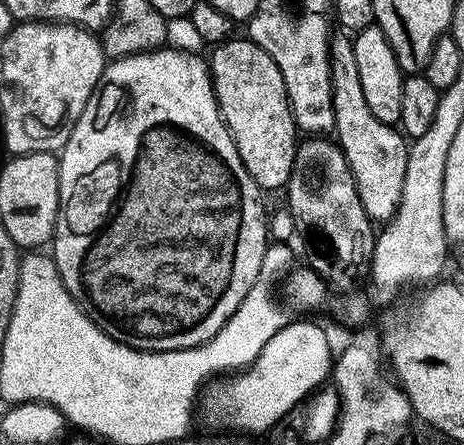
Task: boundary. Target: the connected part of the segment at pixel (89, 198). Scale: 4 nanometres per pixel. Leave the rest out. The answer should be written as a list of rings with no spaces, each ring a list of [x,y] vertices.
[[[165,46],[156,49],[154,52],[143,52],[142,54],[134,54],[133,56],[123,56],[121,60],[112,60],[105,67],[103,74],[100,75],[100,82],[96,91],[92,93],[92,97],[86,102],[86,110],[82,110],[82,114],[70,134],[70,138],[64,143],[64,147],[58,156],[60,162],[60,218],[56,221],[56,234],[54,237],[56,252],[54,251],[54,259],[56,268],[59,269],[60,277],[64,282],[64,288],[75,298],[77,304],[80,305],[80,309],[103,332],[110,334],[110,338],[114,338],[126,346],[137,348],[143,352],[173,352],[174,350],[197,348],[198,346],[202,346],[202,342],[214,338],[226,326],[226,322],[231,315],[242,306],[242,300],[246,298],[246,294],[249,293],[250,288],[254,286],[256,280],[259,278],[260,271],[263,270],[263,255],[266,254],[266,250],[270,245],[269,217],[266,214],[264,216],[264,204],[260,201],[262,190],[256,185],[254,178],[250,178],[246,166],[242,166],[242,158],[238,158],[238,150],[234,146],[232,135],[228,132],[228,127],[226,127],[224,120],[220,116],[220,107],[217,106],[216,95],[212,92],[212,73],[209,61],[205,57],[203,60],[202,57],[203,55],[183,51],[176,46]]]

